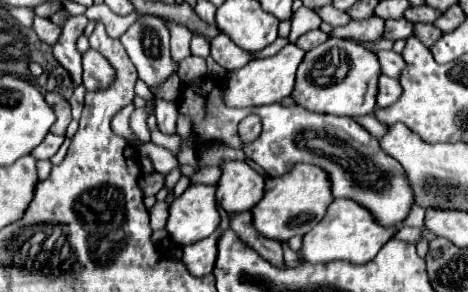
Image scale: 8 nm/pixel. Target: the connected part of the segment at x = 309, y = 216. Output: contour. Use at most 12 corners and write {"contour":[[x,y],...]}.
{"contour":[[296,164],[266,178],[252,226],[286,242],[324,218],[326,172]]}

